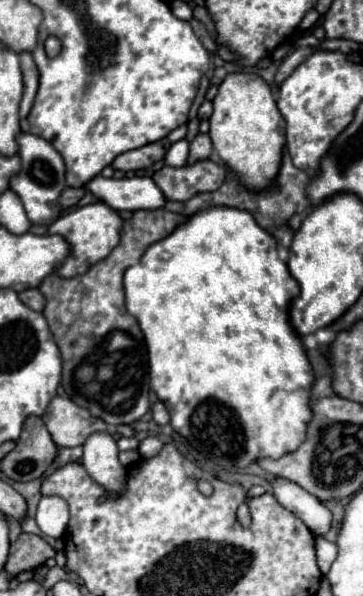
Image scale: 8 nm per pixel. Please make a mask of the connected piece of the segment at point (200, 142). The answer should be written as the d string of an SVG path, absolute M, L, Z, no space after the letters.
M199 133L199 135L197 135L193 141L191 141L189 163L201 161L201 159L209 159L209 157L211 157L211 151L213 151L213 145L211 145L211 139L209 139L209 135L205 135L205 133Z

